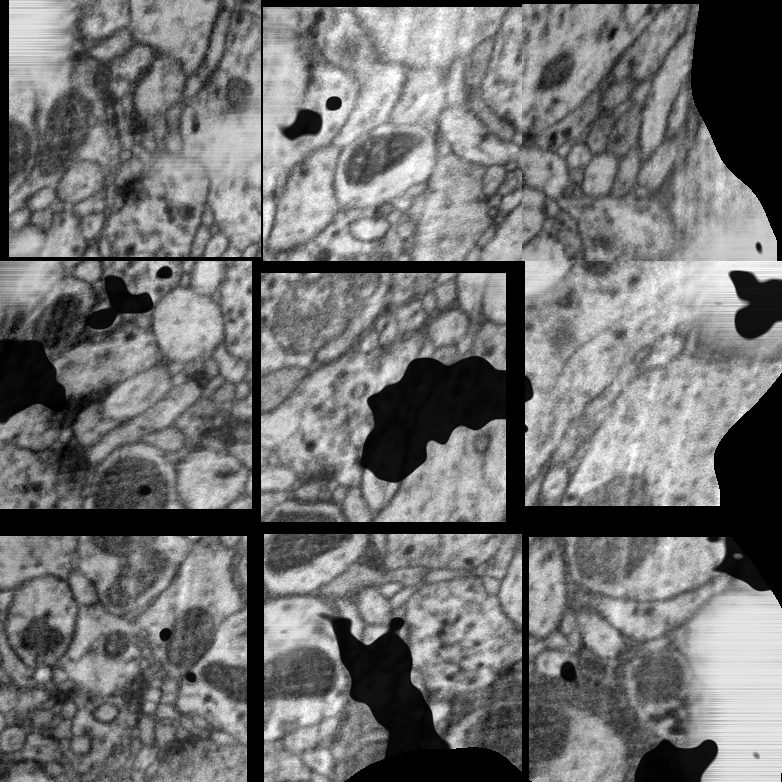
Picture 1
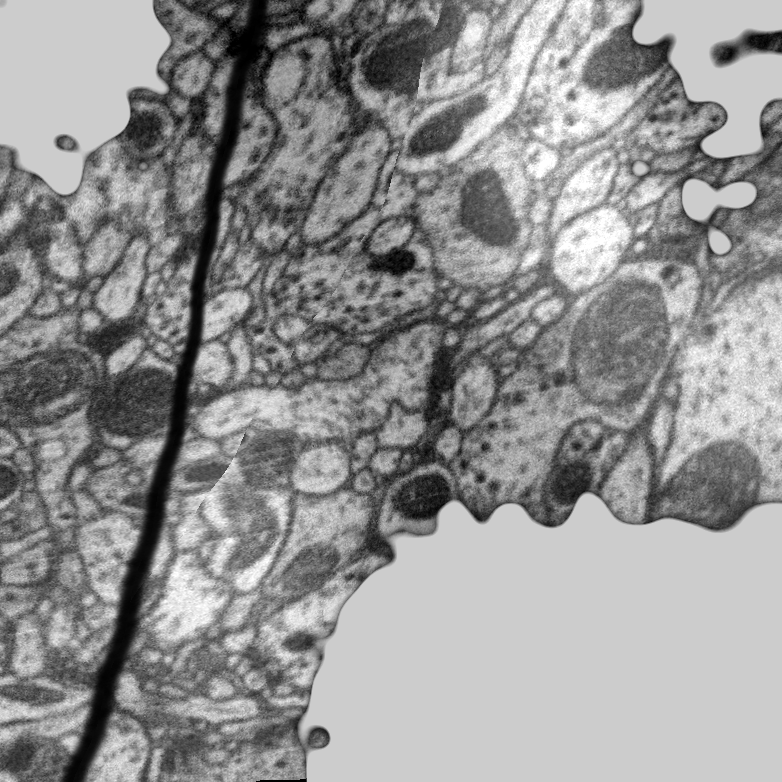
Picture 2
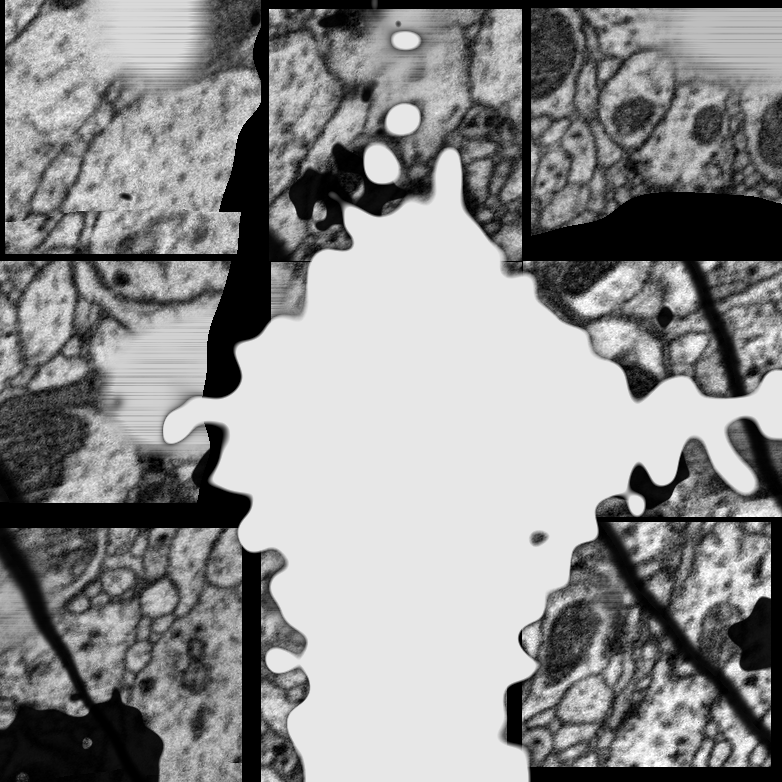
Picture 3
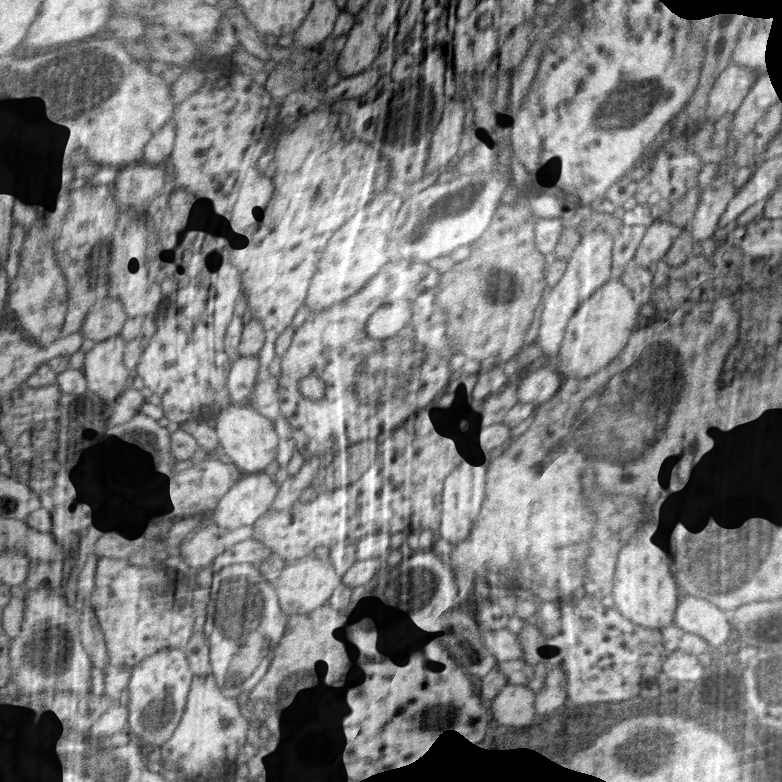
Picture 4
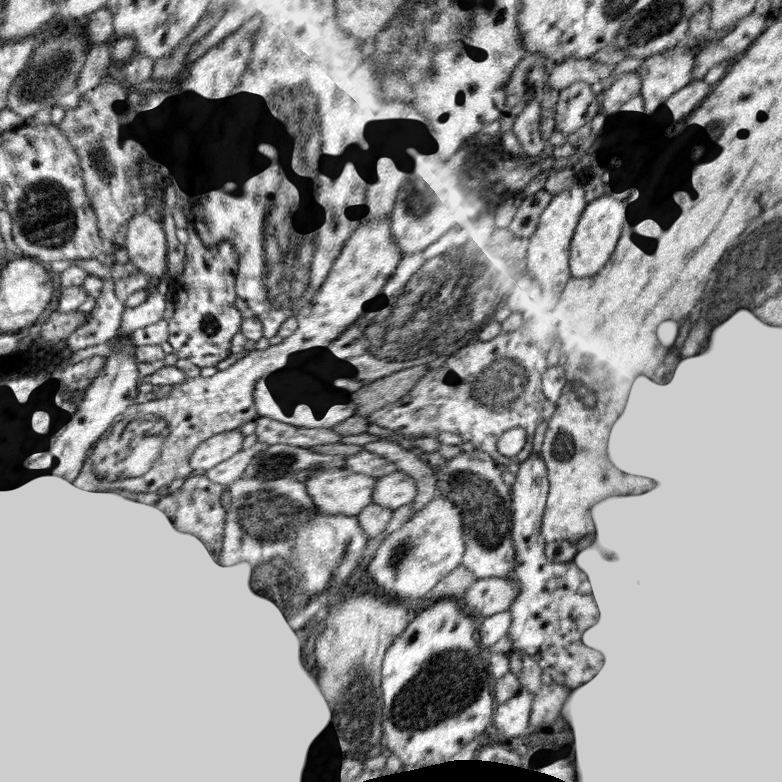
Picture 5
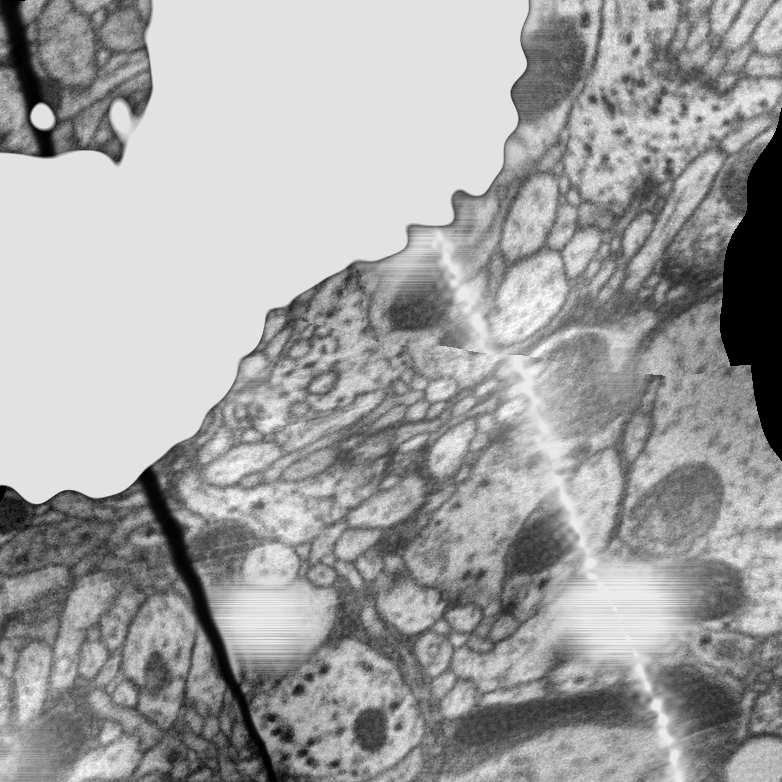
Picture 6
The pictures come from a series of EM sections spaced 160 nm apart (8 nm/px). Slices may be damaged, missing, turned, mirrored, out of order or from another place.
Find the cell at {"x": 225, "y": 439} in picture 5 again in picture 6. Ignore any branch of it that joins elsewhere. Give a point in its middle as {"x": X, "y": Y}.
{"x": 256, "y": 457}

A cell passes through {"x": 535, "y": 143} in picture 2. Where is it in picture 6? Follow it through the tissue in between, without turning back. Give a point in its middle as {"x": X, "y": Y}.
{"x": 474, "y": 219}

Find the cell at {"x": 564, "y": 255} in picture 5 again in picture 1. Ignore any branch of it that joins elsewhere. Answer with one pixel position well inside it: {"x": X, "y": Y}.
{"x": 519, "y": 231}

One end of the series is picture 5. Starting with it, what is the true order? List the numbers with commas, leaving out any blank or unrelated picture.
5, 3, 1, 4, 2, 6

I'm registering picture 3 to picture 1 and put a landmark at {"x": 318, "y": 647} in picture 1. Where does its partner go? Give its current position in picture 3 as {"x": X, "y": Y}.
{"x": 641, "y": 364}

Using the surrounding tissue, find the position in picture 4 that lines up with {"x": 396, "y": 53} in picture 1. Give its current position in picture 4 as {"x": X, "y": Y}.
{"x": 441, "y": 109}

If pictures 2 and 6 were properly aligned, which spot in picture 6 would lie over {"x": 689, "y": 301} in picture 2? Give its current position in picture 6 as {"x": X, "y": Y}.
{"x": 642, "y": 341}

